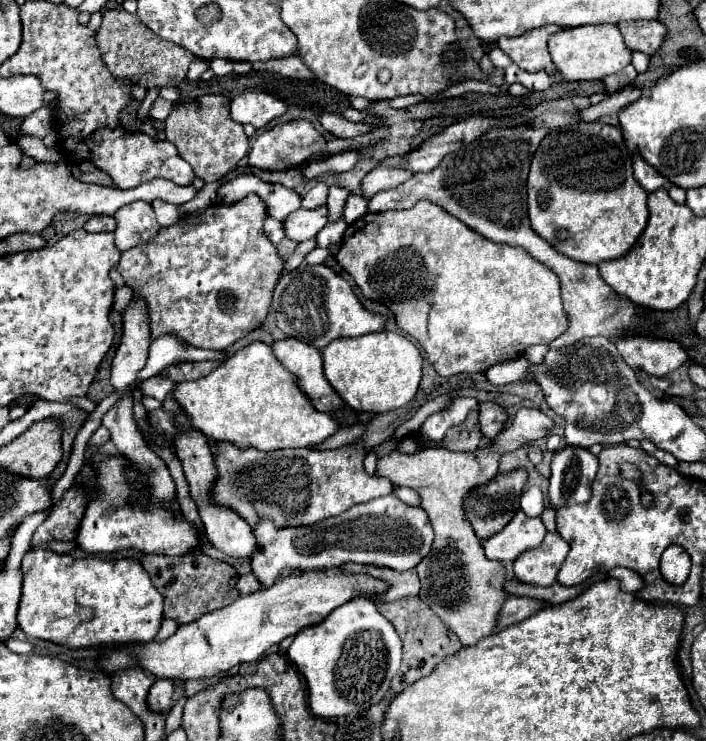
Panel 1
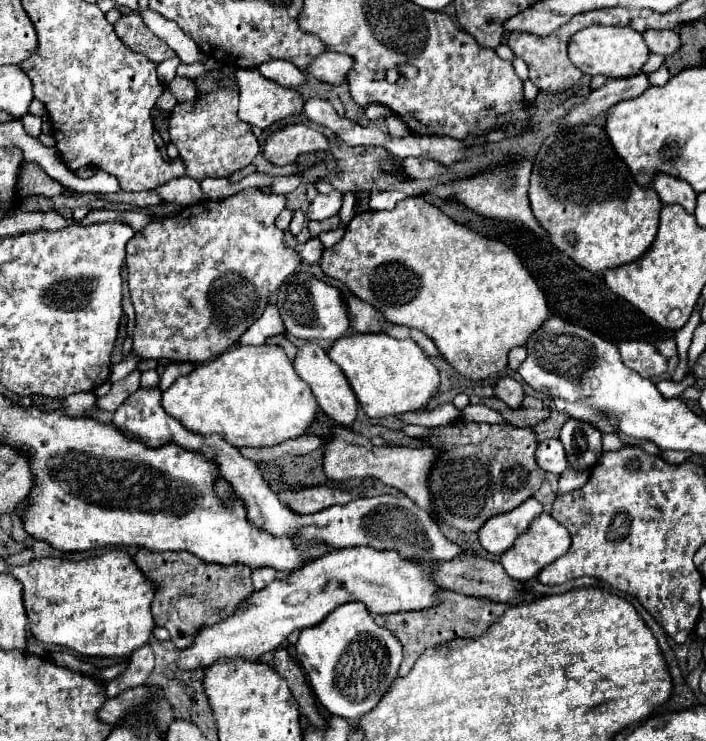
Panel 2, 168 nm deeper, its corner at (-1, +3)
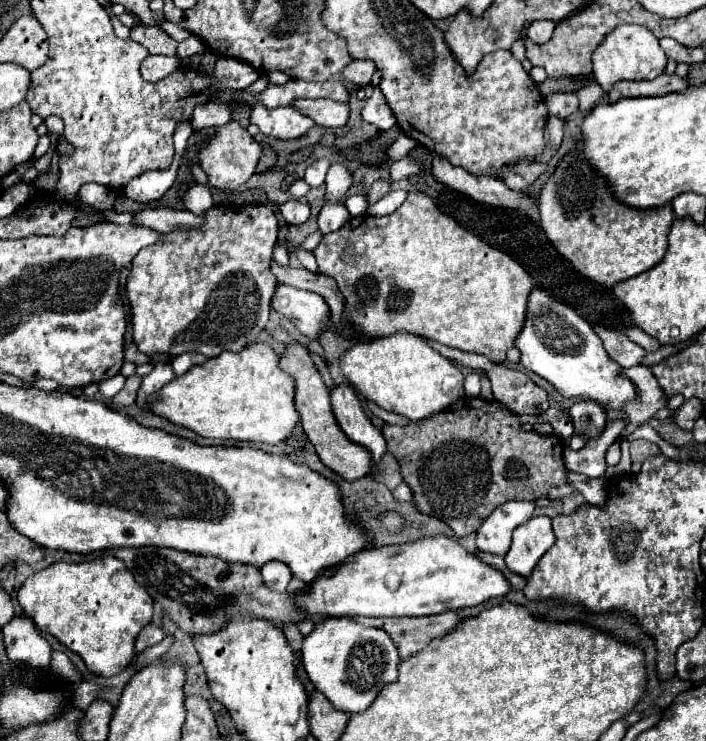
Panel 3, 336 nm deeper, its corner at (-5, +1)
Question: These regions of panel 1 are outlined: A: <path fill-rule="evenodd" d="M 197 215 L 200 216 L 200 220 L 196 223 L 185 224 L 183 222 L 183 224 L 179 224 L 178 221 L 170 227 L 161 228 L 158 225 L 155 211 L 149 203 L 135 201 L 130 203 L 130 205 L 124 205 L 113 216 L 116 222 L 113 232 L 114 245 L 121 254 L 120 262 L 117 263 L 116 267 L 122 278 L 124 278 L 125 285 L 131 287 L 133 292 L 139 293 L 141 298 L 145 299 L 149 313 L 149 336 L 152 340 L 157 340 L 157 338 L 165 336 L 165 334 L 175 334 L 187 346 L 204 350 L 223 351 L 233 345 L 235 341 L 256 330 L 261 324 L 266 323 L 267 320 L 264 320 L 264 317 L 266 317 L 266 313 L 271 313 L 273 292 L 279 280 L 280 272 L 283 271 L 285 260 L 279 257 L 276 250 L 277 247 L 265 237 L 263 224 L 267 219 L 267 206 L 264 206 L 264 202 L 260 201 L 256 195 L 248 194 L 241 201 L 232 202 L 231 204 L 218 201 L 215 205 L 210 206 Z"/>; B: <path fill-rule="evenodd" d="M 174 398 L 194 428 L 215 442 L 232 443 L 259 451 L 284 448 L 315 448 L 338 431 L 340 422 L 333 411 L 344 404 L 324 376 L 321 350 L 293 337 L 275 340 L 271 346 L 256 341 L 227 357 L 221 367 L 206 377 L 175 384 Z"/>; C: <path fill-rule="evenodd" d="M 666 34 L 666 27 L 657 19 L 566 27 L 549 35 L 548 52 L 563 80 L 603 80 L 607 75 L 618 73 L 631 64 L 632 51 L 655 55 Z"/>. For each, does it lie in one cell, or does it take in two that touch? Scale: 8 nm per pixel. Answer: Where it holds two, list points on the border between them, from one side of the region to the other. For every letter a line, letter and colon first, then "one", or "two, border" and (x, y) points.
A: two, border (161, 228), (145, 242), (137, 244), (121, 254)
B: two, border (271, 346), (272, 354), (296, 378), (301, 390), (313, 405), (318, 410), (331, 413)
C: two, border (617, 24), (616, 26), (623, 42), (632, 50)

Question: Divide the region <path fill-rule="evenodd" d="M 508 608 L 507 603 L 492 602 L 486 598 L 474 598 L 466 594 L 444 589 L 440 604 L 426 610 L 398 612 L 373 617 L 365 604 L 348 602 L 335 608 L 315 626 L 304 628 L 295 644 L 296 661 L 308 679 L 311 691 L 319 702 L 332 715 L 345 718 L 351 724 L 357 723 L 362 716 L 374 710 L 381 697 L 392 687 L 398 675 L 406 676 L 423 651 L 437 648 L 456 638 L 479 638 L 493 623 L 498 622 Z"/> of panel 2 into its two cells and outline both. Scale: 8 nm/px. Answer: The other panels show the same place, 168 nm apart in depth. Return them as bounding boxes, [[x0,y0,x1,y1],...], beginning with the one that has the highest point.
[[374,589,508,676],[295,602,403,724]]

